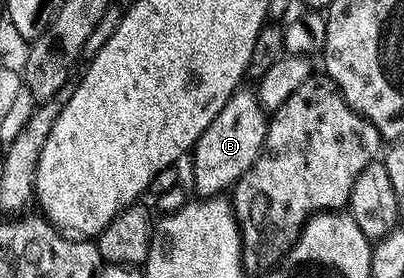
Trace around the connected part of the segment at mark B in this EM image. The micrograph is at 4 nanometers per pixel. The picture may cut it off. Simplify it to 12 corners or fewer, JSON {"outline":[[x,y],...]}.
{"outline":[[238,90],[197,139],[197,184],[236,184],[265,147],[267,112]]}

